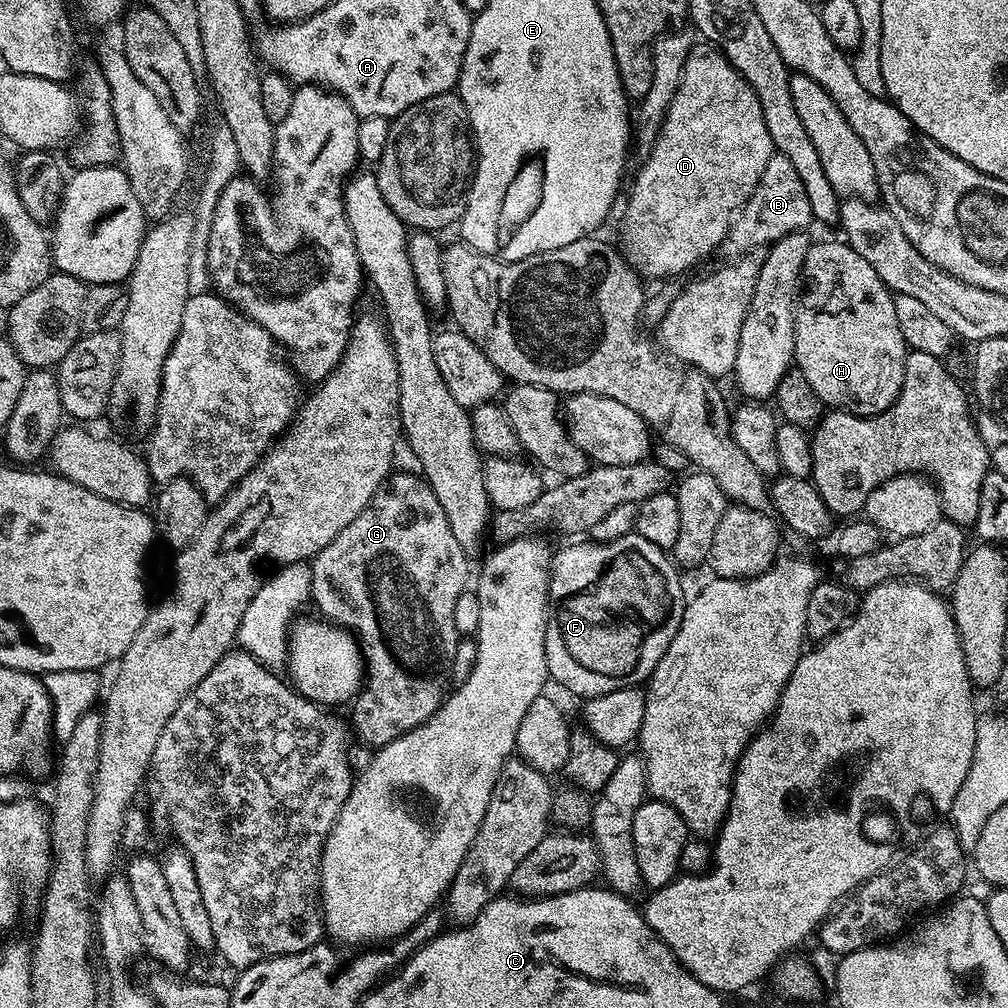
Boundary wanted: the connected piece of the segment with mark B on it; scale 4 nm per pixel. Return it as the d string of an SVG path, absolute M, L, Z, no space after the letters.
M774 154L770 162L766 162L766 170L762 170L762 178L758 186L754 186L754 194L741 206L732 218L728 233L724 236L722 252L728 258L739 258L747 253L767 249L778 238L786 238L791 232L802 232L813 223L810 202L806 198L806 190L798 178L794 166L784 156Z

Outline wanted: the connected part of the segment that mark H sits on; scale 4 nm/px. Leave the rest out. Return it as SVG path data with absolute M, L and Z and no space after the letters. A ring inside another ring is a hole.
M843 239L824 240L821 244L813 243L806 254L804 263L804 275L802 277L802 295L794 308L794 334L796 335L796 355L794 357L795 367L802 374L806 374L806 382L810 382L810 387L814 389L814 394L826 406L831 406L836 410L847 410L856 416L877 416L880 412L885 412L891 404L898 398L900 387L904 381L904 358L906 355L906 345L903 340L902 331L899 329L897 314L895 313L895 302L893 293L878 278L874 266L862 258Z

